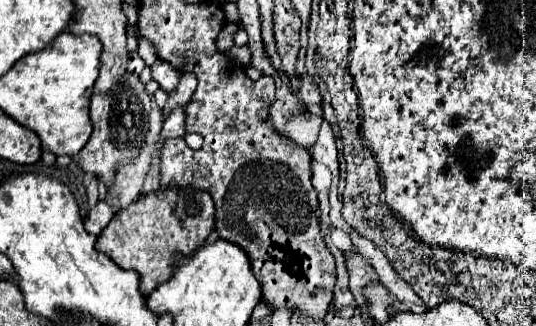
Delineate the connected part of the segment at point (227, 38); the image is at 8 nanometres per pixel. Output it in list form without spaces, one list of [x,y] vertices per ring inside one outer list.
[[[227,24],[227,26],[221,30],[221,34],[217,36],[217,48],[219,48],[221,52],[227,52],[227,50],[233,46],[233,38],[235,38],[237,30],[239,30],[237,24]]]

